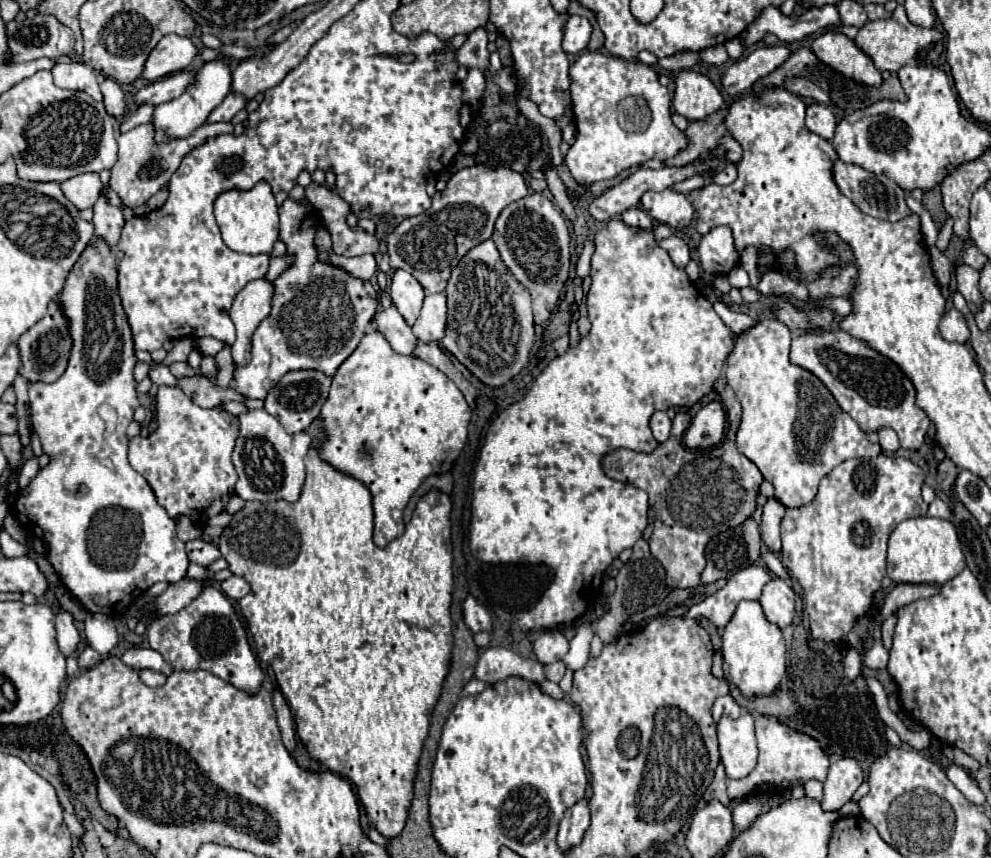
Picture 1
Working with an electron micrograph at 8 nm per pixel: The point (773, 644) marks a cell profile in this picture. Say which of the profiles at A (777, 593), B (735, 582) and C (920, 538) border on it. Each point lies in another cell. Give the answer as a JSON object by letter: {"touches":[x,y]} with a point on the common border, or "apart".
{"A":{"touches":[767,619]},"B":{"touches":[735,610]},"C":"apart"}

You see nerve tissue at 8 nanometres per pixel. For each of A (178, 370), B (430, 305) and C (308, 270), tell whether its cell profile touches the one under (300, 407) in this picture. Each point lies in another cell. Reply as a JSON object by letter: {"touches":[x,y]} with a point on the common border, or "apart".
{"A":"apart","B":"apart","C":{"touches":[297,369]}}

